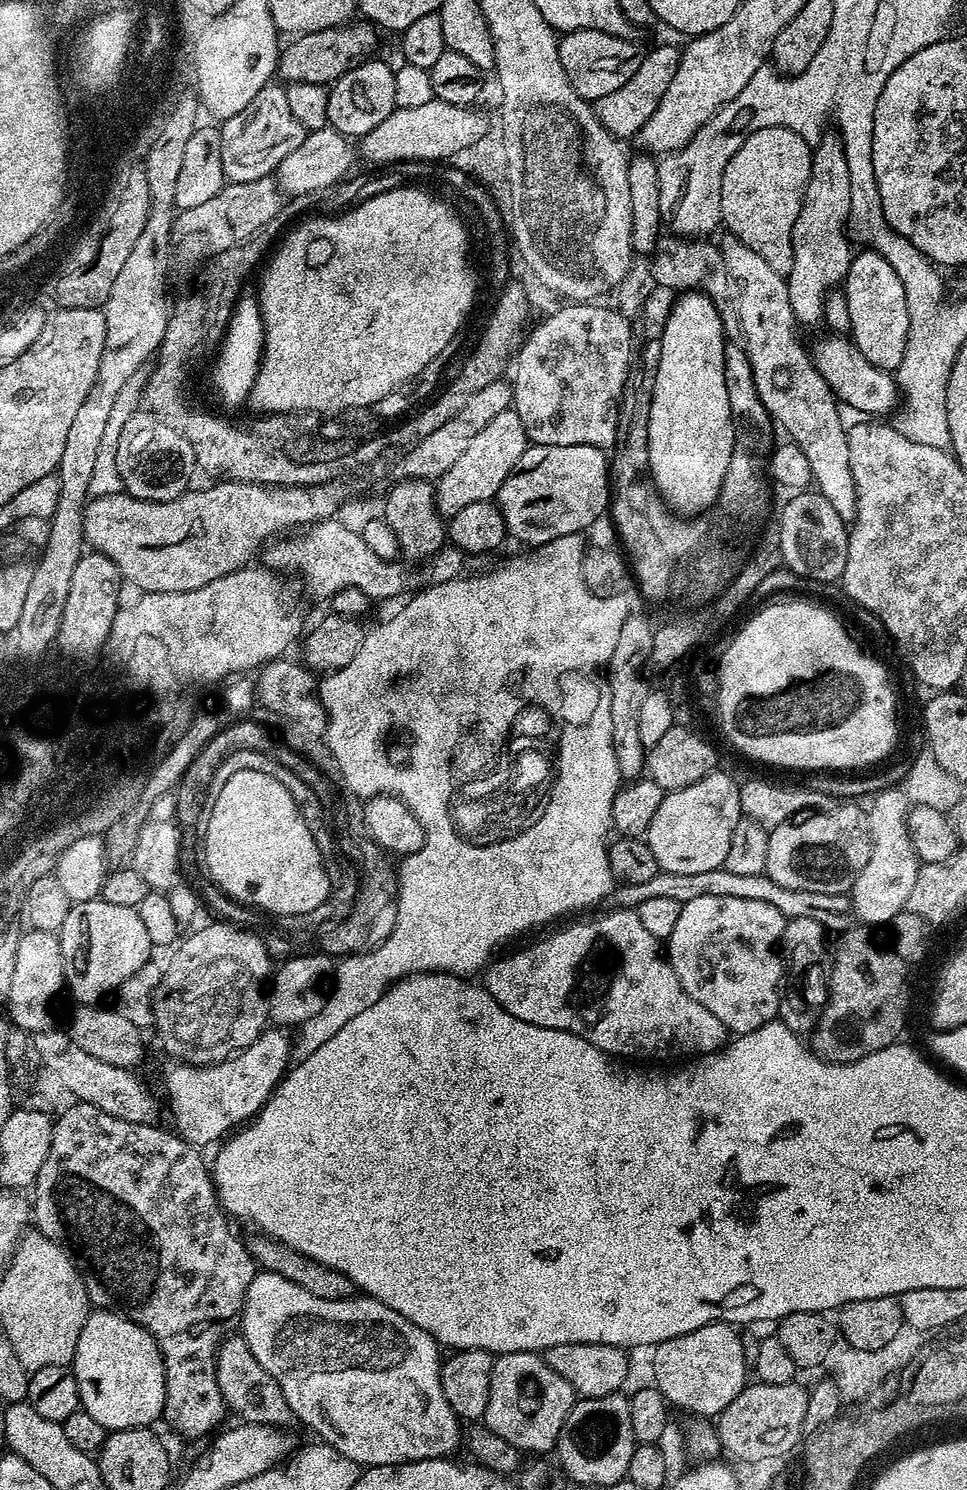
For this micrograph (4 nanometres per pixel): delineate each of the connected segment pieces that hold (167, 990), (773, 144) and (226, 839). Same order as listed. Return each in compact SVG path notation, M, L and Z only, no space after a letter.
M227 922L215 923L179 941L160 980L160 993L152 1000L154 1032L160 1035L161 1046L176 1062L197 1066L222 1062L253 1044L270 1024L268 991L274 975L274 957L268 953L267 943L255 931Z
M763 128L746 138L742 146L726 162L726 170L722 174L722 202L720 203L720 219L727 231L734 233L738 239L754 254L758 254L778 274L787 277L794 266L794 250L792 249L792 231L794 222L802 210L802 202L806 194L806 186L810 182L810 166L812 165L812 148L794 130L789 128Z
M255 770L237 772L219 791L218 802L207 816L202 855L212 880L225 896L276 918L304 918L307 912L327 902L330 883L329 869L324 868L325 857L315 844L314 835L306 828L294 798L278 779Z

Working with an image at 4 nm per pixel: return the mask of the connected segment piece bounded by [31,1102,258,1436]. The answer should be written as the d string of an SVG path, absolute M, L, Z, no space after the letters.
M72 1102L72 1105L60 1117L58 1115L55 1117L52 1125L50 1154L46 1154L46 1162L42 1162L42 1170L38 1170L38 1178L34 1185L36 1198L34 1197L34 1203L31 1205L31 1219L34 1221L35 1229L44 1236L61 1242L67 1241L70 1245L76 1266L84 1277L88 1299L93 1305L104 1310L112 1310L120 1306L116 1304L128 1304L122 1308L123 1315L133 1320L135 1324L143 1326L156 1339L156 1344L160 1347L160 1353L164 1359L164 1381L166 1382L163 1423L168 1423L174 1431L181 1432L184 1436L204 1436L207 1432L215 1433L225 1423L223 1420L224 1416L226 1417L226 1405L222 1398L222 1390L218 1386L216 1355L220 1349L220 1343L229 1335L228 1327L231 1326L232 1319L235 1316L237 1319L243 1313L244 1299L250 1282L257 1274L258 1265L248 1253L247 1243L243 1239L240 1241L228 1225L229 1217L220 1207L220 1201L216 1199L216 1186L212 1183L209 1165L206 1160L204 1164L203 1158L200 1157L201 1149L183 1140L175 1131L167 1132L164 1128L155 1128L156 1126L152 1122L147 1124L126 1122L122 1118L114 1118L114 1114L106 1114L106 1110L98 1110L98 1106L93 1104Z

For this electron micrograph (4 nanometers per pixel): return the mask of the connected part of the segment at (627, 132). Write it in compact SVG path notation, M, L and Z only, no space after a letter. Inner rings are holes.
M660 44L653 52L645 51L642 66L634 70L634 78L630 78L630 82L594 101L597 118L617 140L624 142L627 141L627 136L639 137L642 126L650 122L650 114L658 110L658 102L662 102L662 94L666 94L666 89L670 87L670 82L678 70L680 53L681 49L672 44Z

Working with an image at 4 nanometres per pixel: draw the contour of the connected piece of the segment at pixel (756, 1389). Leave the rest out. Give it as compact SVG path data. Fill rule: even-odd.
M795 1381L782 1385L752 1383L745 1385L737 1398L716 1418L720 1445L725 1453L730 1452L741 1463L773 1456L785 1457L799 1443L809 1406L809 1391Z

